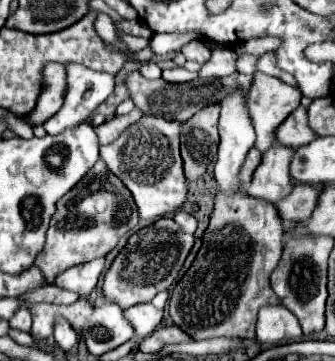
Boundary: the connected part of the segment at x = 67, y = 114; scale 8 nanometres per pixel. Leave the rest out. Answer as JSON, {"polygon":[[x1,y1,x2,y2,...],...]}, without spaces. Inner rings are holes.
{"polygon":[[68,66,68,94,64,106,42,126,48,134,58,134,90,118,90,114,106,102,114,92,114,76,106,72,86,70,84,66]]}

